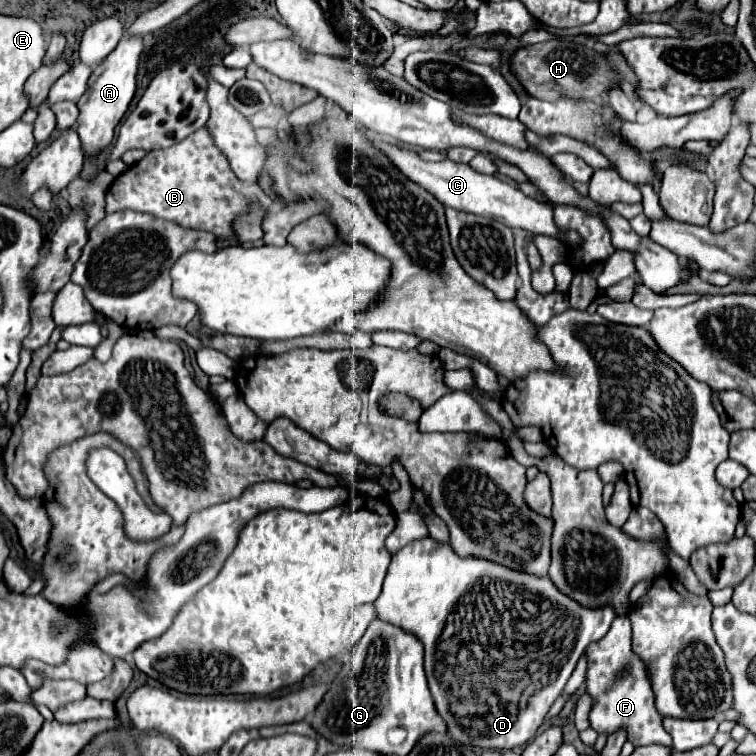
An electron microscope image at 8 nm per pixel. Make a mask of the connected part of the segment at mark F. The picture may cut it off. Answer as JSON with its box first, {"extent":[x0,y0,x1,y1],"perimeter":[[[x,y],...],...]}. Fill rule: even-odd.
{"extent":[587,614,671,746],"perimeter":[[[621,614],[613,620],[609,632],[593,642],[587,648],[589,666],[587,666],[587,694],[591,694],[597,702],[589,712],[591,728],[601,732],[615,732],[617,728],[627,730],[627,740],[633,746],[647,744],[663,744],[671,746],[671,736],[663,728],[663,716],[655,708],[655,692],[651,692],[651,680],[647,680],[647,668],[643,668],[643,660],[635,656],[631,648],[631,622],[627,614]],[[625,666],[631,666],[631,674],[623,680],[617,680],[617,672]]]}

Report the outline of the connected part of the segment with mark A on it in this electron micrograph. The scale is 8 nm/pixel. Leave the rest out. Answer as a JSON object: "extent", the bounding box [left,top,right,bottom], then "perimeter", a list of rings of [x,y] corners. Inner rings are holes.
{"extent":[77,36,143,156],"perimeter":[[[127,36],[121,38],[117,48],[103,60],[99,66],[93,68],[93,74],[89,78],[89,88],[87,92],[79,98],[79,118],[77,118],[77,134],[81,138],[85,156],[97,154],[103,150],[107,144],[111,144],[115,136],[115,126],[127,112],[135,90],[137,90],[137,70],[139,70],[139,60],[143,54],[143,36]]]}

